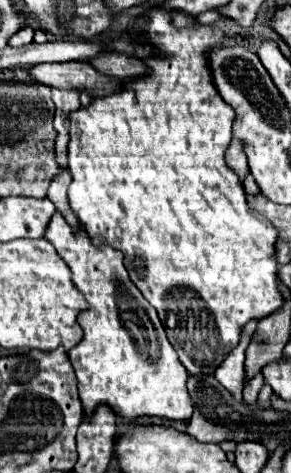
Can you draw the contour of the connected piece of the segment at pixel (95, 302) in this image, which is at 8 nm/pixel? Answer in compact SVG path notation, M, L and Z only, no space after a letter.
M54 214L46 228L46 238L68 264L74 286L78 286L90 304L90 308L78 316L84 338L68 352L78 378L84 416L90 418L96 408L104 404L126 420L158 416L188 422L194 412L186 390L188 372L168 342L156 310L130 282L122 254L110 246L96 248L82 228L74 234L62 214Z

